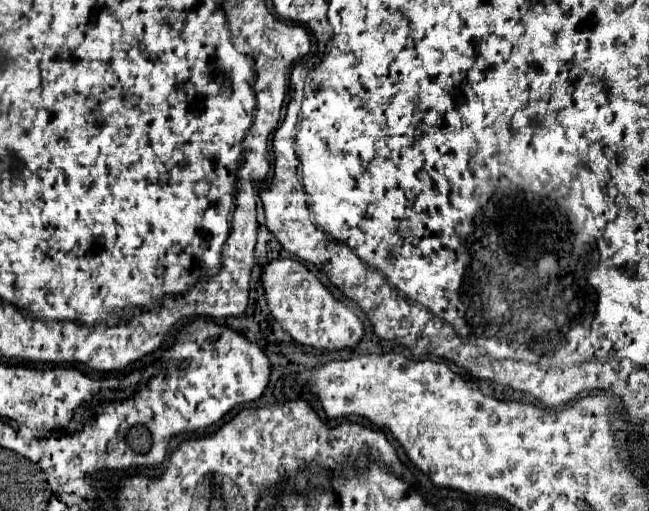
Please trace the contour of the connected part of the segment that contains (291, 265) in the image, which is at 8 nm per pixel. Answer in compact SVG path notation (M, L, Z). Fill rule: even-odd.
M275 259L265 265L261 281L273 317L283 327L283 331L287 331L297 343L333 351L355 347L363 339L363 321L353 313L353 309L333 297L331 291L303 263L295 259Z

